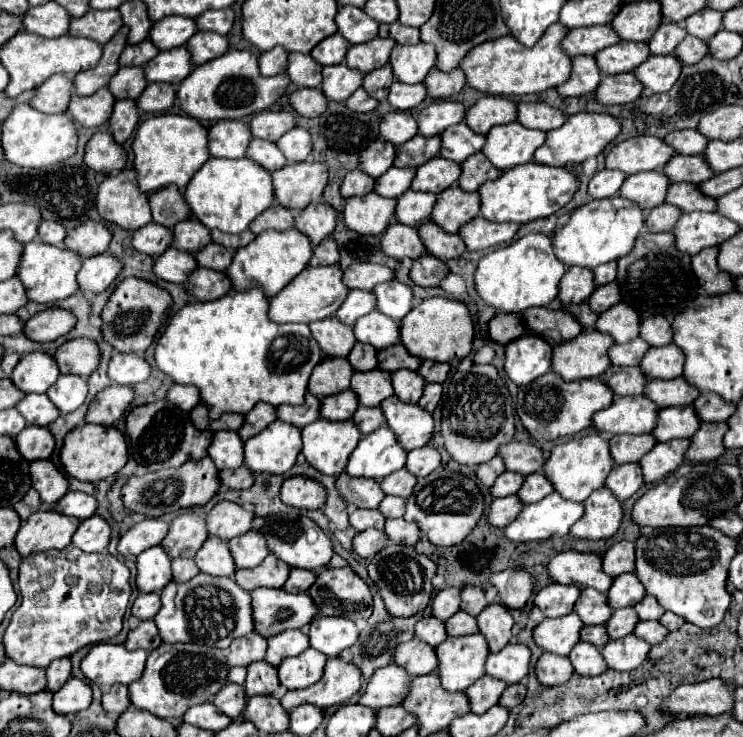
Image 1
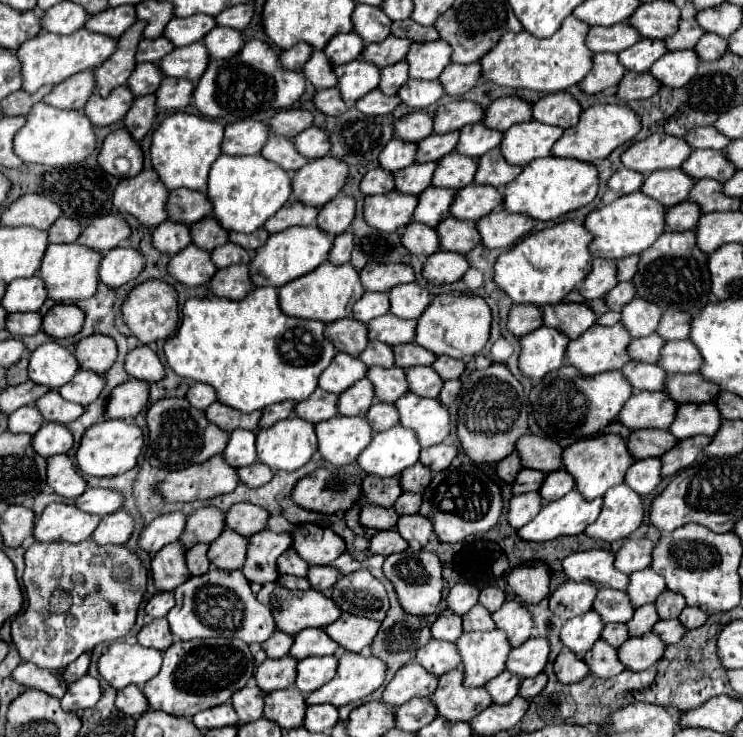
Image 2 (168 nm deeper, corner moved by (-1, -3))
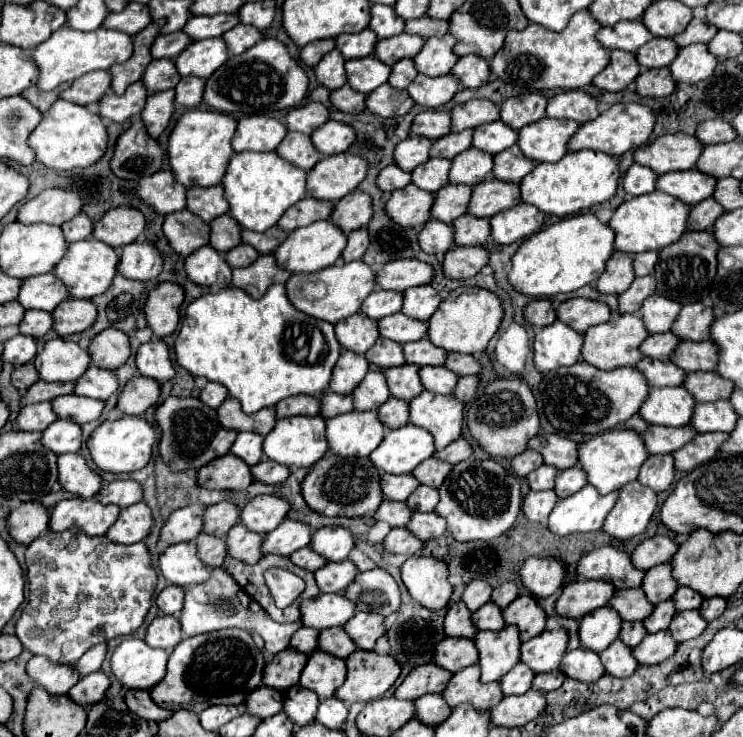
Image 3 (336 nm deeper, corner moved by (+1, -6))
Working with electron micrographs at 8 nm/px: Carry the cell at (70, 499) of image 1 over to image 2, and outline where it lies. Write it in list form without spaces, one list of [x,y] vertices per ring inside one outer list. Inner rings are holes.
[[[87,489],[81,497],[75,499],[75,505],[87,513],[95,513],[95,515],[109,515],[115,513],[117,509],[121,509],[123,505],[123,493],[117,489]]]

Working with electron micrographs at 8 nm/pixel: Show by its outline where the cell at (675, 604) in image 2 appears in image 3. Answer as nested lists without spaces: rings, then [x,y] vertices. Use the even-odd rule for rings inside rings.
[[[679,586],[677,592],[673,594],[673,604],[677,606],[677,612],[697,610],[701,602],[703,602],[703,598],[699,594],[695,594],[693,590],[687,590],[685,586]]]

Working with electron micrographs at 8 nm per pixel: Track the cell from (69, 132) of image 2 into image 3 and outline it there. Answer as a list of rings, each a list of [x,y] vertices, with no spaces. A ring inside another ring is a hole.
[[[57,100],[43,114],[37,130],[29,134],[29,146],[33,146],[37,160],[53,170],[71,170],[71,168],[87,168],[95,164],[105,148],[107,148],[107,130],[103,120],[89,112],[85,106],[71,104],[67,100]]]

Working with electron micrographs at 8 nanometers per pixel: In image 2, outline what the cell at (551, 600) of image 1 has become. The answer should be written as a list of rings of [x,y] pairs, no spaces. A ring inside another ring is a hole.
[[[565,581],[559,585],[549,599],[549,609],[561,617],[563,621],[573,619],[577,615],[583,615],[593,609],[593,601],[597,595],[597,587],[593,583],[577,583],[577,581]]]

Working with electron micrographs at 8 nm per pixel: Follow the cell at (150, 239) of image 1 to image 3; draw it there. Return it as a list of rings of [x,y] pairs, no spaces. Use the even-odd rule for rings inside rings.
[[[189,210],[169,214],[163,222],[163,232],[169,246],[181,256],[187,256],[209,242],[209,226]]]

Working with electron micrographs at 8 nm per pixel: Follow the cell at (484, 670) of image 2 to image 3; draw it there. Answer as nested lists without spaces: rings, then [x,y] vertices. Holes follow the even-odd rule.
[[[505,626],[499,632],[477,632],[473,644],[479,652],[481,682],[497,682],[519,662],[519,630]]]

